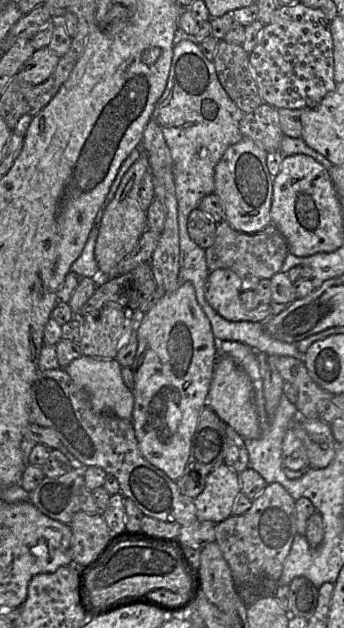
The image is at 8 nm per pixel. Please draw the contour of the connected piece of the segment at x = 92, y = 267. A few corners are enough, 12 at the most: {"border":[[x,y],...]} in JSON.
{"border":[[106,197],[96,215],[85,247],[71,265],[80,278],[100,284],[94,253],[103,212],[114,197]]}

